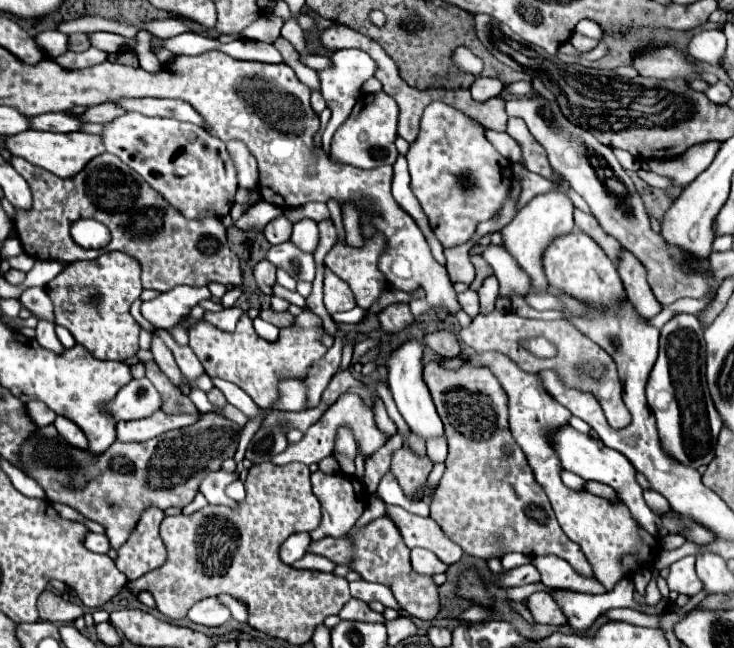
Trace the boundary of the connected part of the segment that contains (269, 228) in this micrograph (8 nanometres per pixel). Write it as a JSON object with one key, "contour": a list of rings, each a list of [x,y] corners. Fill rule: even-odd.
{"contour":[[[282,215],[282,217],[276,217],[272,219],[266,227],[264,227],[264,235],[266,239],[272,243],[272,245],[278,245],[278,243],[284,243],[290,239],[292,235],[292,225],[290,221]]]}

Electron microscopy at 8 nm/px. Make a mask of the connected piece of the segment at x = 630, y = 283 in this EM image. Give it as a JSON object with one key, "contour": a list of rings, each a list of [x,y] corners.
{"contour":[[[628,251],[622,253],[622,263],[618,265],[618,273],[624,283],[626,297],[640,317],[652,319],[662,311],[662,305],[658,303],[646,281],[646,269],[642,267],[642,263],[638,263],[638,259],[634,259],[632,253]]]}

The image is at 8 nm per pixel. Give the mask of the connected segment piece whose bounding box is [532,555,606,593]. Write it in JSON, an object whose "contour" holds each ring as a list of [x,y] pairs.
{"contour":[[[542,555],[534,557],[532,565],[540,573],[540,581],[546,587],[554,589],[572,589],[572,591],[582,591],[582,593],[604,593],[606,589],[590,577],[578,575],[564,559],[554,557],[554,555]]]}

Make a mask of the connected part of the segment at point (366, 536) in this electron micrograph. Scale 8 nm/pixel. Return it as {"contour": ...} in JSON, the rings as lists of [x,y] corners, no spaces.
{"contour":[[[380,517],[372,523],[368,523],[362,531],[358,531],[350,539],[344,535],[338,539],[326,537],[322,541],[312,541],[308,551],[316,553],[316,555],[324,555],[324,557],[332,559],[336,565],[350,563],[350,567],[354,571],[358,571],[362,575],[362,579],[390,587],[390,591],[394,593],[400,607],[412,617],[434,619],[440,609],[438,587],[432,583],[430,575],[418,575],[412,571],[410,549],[402,543],[402,537],[398,535],[398,529],[394,527],[394,523],[390,523],[390,519],[386,519],[386,517]]]}

